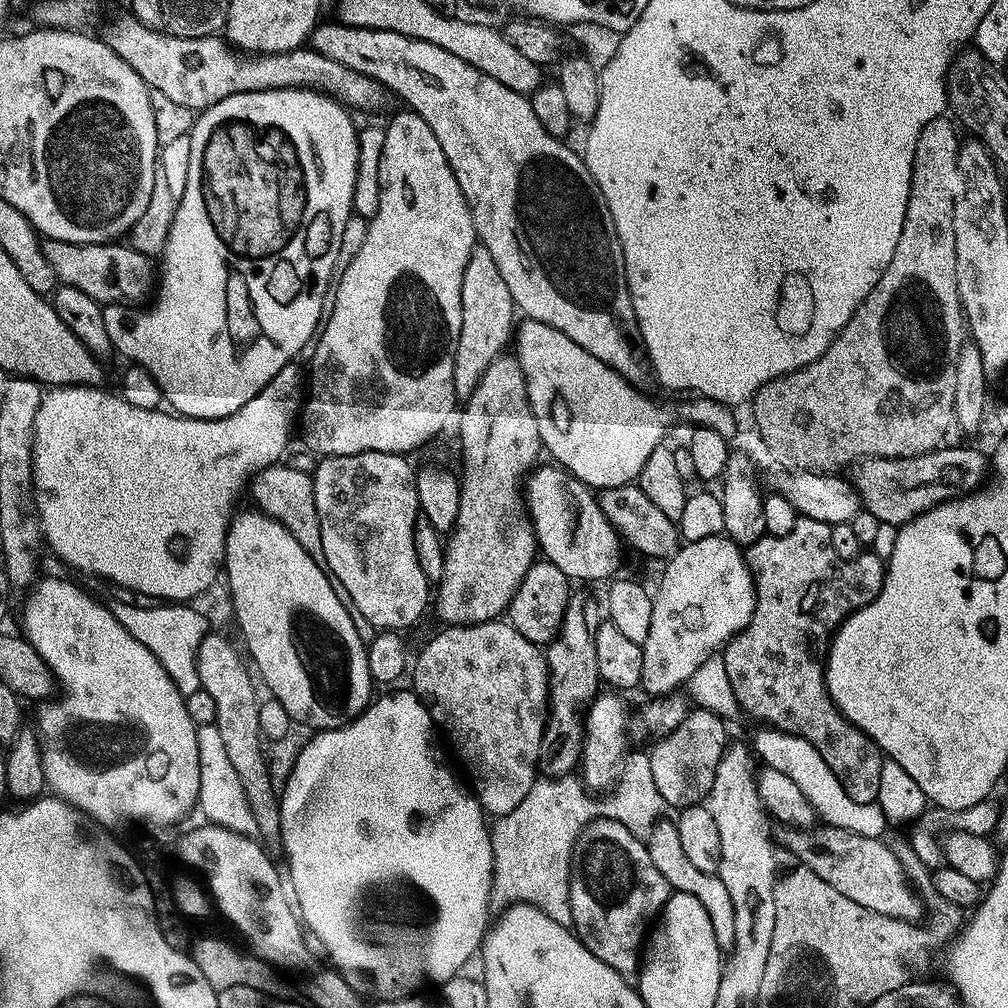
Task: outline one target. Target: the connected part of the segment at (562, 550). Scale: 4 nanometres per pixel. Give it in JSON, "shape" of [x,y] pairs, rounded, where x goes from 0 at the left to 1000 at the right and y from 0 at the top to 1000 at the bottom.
{"shape":[[[545,460],[533,463],[520,480],[520,493],[532,528],[532,536],[541,555],[554,562],[566,576],[604,576],[617,558],[617,536],[597,509],[592,491],[561,465]]]}

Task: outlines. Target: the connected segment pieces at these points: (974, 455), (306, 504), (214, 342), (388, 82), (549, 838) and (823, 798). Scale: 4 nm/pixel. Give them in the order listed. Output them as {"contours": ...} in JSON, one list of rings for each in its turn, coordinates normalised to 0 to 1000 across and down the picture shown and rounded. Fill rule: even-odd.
{"contours":[[[[934,442],[925,448],[899,454],[867,452],[852,457],[847,464],[849,469],[844,469],[843,475],[853,491],[854,501],[874,521],[892,522],[902,520],[908,512],[922,508],[930,500],[969,487],[977,479],[976,471],[981,471],[981,453],[968,444],[940,443]]],[[[275,458],[255,468],[248,477],[248,492],[250,488],[251,494],[254,495],[253,503],[257,507],[272,514],[280,522],[284,522],[284,526],[288,526],[288,530],[296,534],[300,546],[304,546],[308,554],[316,557],[321,547],[319,546],[319,526],[315,518],[315,506],[312,502],[310,473],[305,467],[302,469],[300,465],[289,464],[288,461],[282,459]]],[[[277,87],[220,97],[220,101],[201,108],[193,116],[188,132],[185,187],[177,198],[173,220],[163,241],[163,263],[157,266],[153,297],[146,304],[108,302],[102,307],[105,330],[112,346],[116,350],[119,348],[127,356],[125,358],[143,364],[152,373],[172,410],[190,413],[194,417],[219,417],[221,413],[232,411],[244,403],[252,391],[260,388],[268,375],[280,367],[280,363],[291,360],[297,354],[300,343],[311,331],[315,322],[319,296],[323,296],[331,278],[331,260],[335,260],[335,247],[339,244],[343,220],[351,213],[349,197],[356,163],[356,137],[355,124],[349,120],[349,115],[346,108],[320,91],[312,91],[309,87]]],[[[336,22],[321,23],[314,23],[308,37],[308,47],[313,52],[319,54],[319,58],[327,58],[327,62],[347,65],[347,69],[355,69],[355,73],[363,73],[371,77],[381,87],[384,87],[386,92],[392,96],[398,95],[405,102],[402,104],[408,110],[415,112],[423,121],[423,125],[427,125],[427,129],[431,129],[431,137],[435,137],[435,145],[438,145],[438,153],[442,153],[446,161],[446,169],[450,169],[450,177],[454,177],[454,185],[462,196],[464,207],[468,209],[473,239],[482,248],[486,248],[486,253],[494,263],[494,269],[498,271],[502,285],[506,288],[506,296],[513,307],[525,317],[542,319],[542,323],[550,323],[550,327],[558,327],[558,331],[562,331],[562,335],[565,335],[568,339],[573,339],[573,343],[577,343],[581,351],[589,351],[593,359],[601,359],[601,363],[617,371],[617,375],[621,375],[627,381],[639,383],[643,373],[645,377],[643,348],[639,345],[635,334],[635,324],[629,312],[629,300],[625,296],[625,288],[621,280],[621,264],[613,228],[609,228],[609,216],[605,216],[605,204],[601,204],[601,196],[597,188],[593,188],[593,181],[589,181],[585,169],[579,164],[578,154],[572,148],[570,151],[569,148],[563,147],[557,136],[542,133],[538,121],[534,121],[534,113],[530,113],[527,98],[521,92],[506,89],[498,85],[498,81],[490,81],[486,73],[478,73],[478,69],[470,69],[466,62],[458,62],[458,58],[438,50],[438,46],[430,46],[428,42],[419,42],[415,38],[403,38],[403,34],[391,34],[387,30],[352,28]]],[[[642,745],[624,747],[617,767],[601,796],[587,794],[576,773],[564,771],[535,771],[518,796],[502,809],[493,811],[487,818],[488,846],[491,863],[485,900],[497,905],[510,897],[526,897],[538,903],[560,920],[567,916],[564,897],[564,875],[568,839],[577,818],[587,812],[611,813],[629,829],[644,832],[648,821],[658,813],[662,799],[649,777],[646,752]]],[[[755,721],[748,730],[746,742],[759,761],[773,764],[791,777],[796,788],[808,800],[811,811],[820,819],[843,823],[856,830],[874,832],[881,823],[881,813],[871,797],[851,797],[840,789],[830,770],[812,747],[811,742],[795,730],[772,725],[770,722]],[[808,785],[812,785],[812,788]]]]}

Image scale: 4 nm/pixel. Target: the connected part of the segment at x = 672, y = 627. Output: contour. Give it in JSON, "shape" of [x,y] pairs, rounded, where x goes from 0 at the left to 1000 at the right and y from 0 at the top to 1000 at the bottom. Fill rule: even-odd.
{"shape":[[[721,531],[680,539],[671,545],[658,563],[655,580],[649,583],[645,629],[641,629],[637,640],[637,673],[634,682],[640,683],[647,692],[678,684],[698,657],[711,650],[726,632],[742,620],[750,600],[750,581],[742,559],[738,556],[738,548]]]}

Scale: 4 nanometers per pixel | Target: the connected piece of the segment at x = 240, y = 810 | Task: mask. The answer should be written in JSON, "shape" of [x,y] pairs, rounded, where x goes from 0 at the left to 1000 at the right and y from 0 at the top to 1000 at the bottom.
{"shape":[[[204,716],[194,723],[197,740],[197,792],[195,799],[200,804],[202,812],[207,816],[217,818],[219,821],[228,822],[238,828],[251,830],[257,826],[255,813],[252,812],[250,801],[240,774],[228,755],[224,746],[220,728],[215,724],[213,717]]]}

